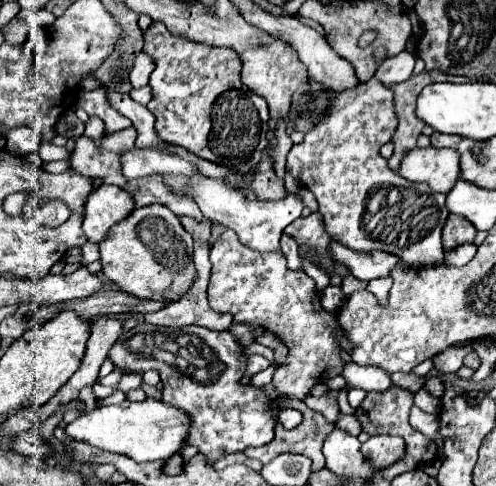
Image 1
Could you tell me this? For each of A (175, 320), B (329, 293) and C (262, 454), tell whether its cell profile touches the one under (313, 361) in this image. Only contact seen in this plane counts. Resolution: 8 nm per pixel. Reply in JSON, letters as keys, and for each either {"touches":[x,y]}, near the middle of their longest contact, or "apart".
{"A":{"touches":[207,287]},"B":{"touches":[323,306]},"C":{"touches":[296,399]}}

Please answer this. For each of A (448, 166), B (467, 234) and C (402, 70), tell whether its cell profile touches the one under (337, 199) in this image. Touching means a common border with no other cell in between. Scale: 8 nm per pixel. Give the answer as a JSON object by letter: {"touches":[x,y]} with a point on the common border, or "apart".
{"A":{"touches":[420,183]},"B":{"touches":[441,233]},"C":{"touches":[381,82]}}

